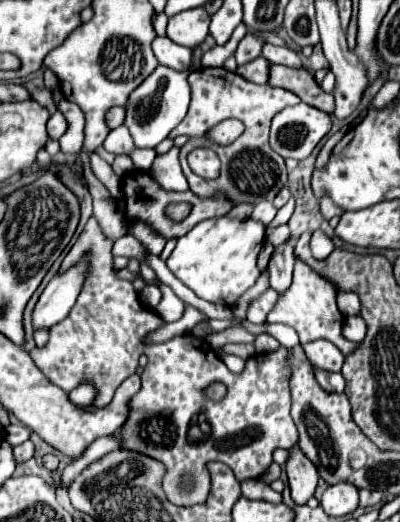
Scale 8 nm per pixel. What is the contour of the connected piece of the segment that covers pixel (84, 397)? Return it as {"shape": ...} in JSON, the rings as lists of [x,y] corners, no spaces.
{"shape":[[[79,385],[79,389],[73,389],[69,393],[71,397],[71,403],[75,403],[77,407],[89,407],[91,401],[93,401],[93,389],[89,385]]]}

